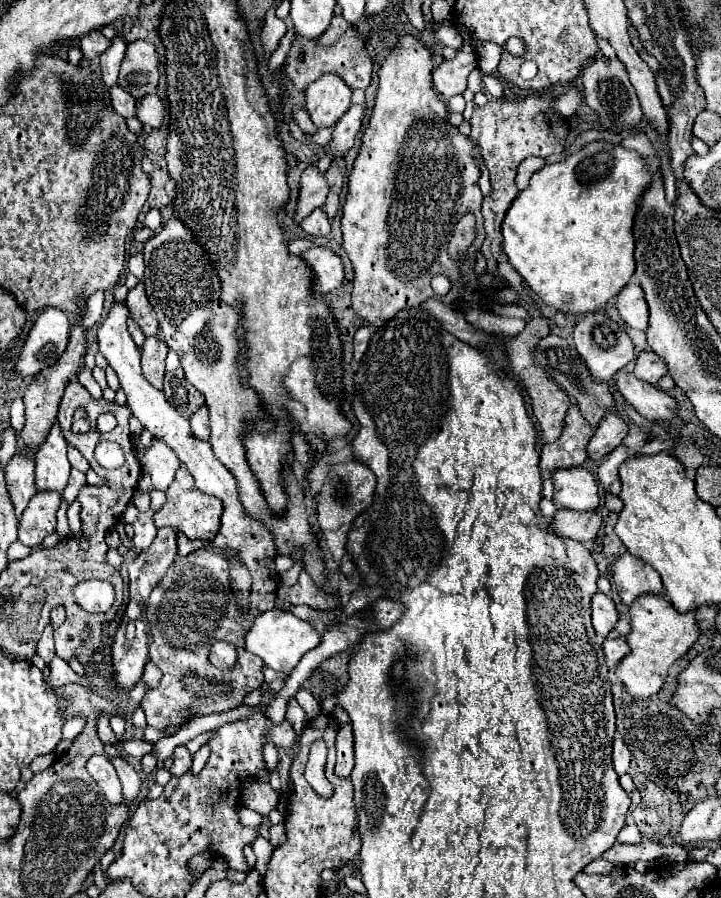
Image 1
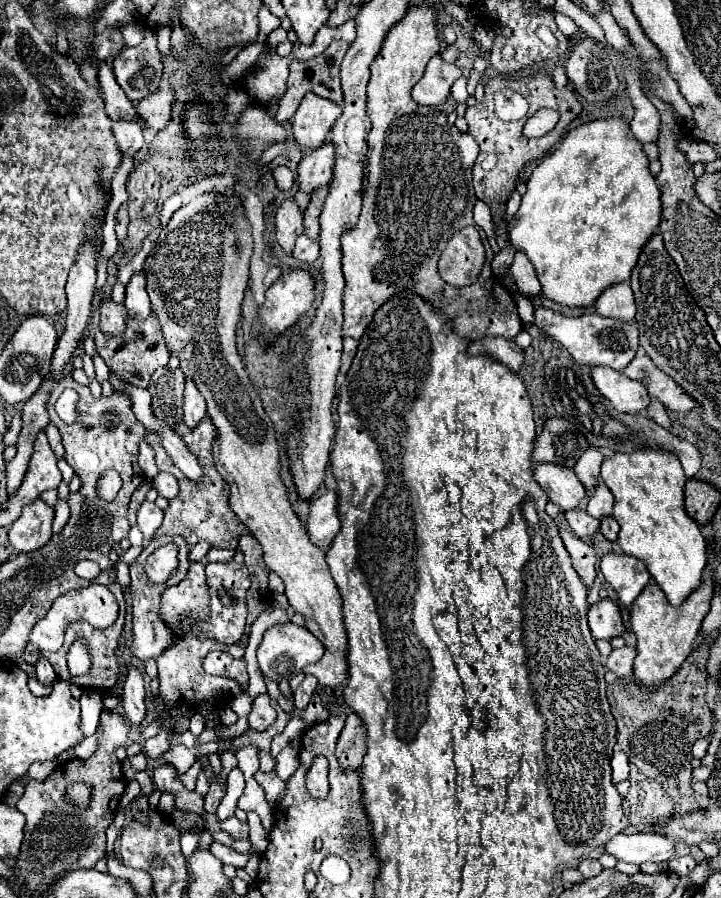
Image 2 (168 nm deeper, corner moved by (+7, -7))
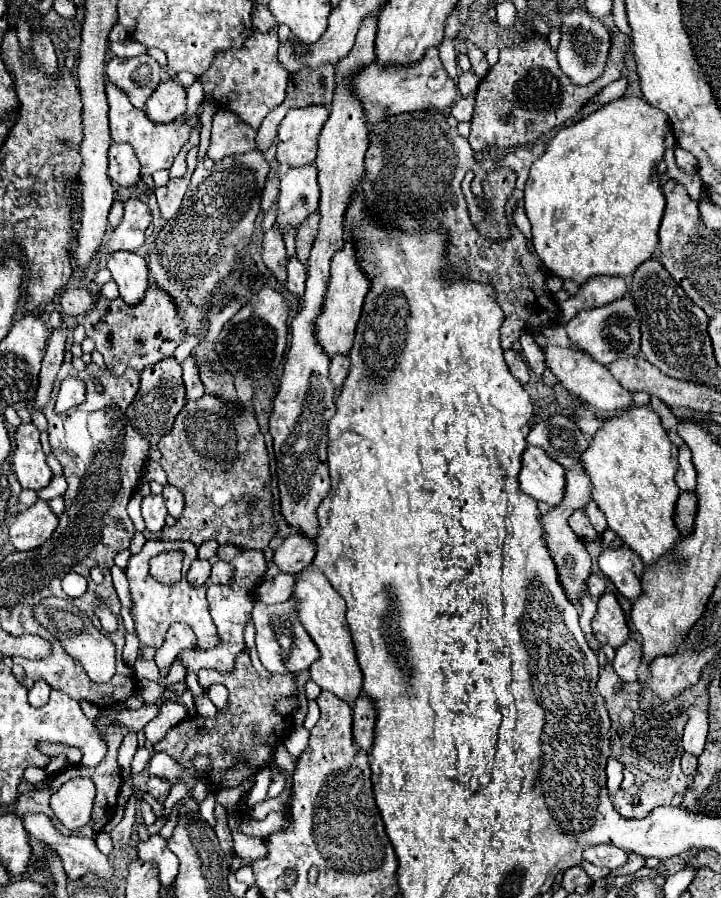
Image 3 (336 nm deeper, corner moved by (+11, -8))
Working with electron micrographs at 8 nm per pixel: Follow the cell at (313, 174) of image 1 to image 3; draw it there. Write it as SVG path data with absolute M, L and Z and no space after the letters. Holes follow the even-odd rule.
M274 225L274 229L264 233L262 247L264 247L264 251L262 251L264 263L268 265L268 269L272 269L272 273L276 275L276 279L280 283L286 283L286 261L288 261L288 255L286 255L286 245L284 245L282 233L280 233L280 229L276 225Z

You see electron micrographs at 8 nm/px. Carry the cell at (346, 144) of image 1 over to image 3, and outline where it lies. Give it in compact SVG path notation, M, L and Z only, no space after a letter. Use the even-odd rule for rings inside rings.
M316 165L292 167L280 179L276 225L282 233L286 233L290 225L298 227L312 211L318 209L318 201L320 189L316 181Z

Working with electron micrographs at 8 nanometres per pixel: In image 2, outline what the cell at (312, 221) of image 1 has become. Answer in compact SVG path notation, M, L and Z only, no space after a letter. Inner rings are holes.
M298 236L296 238L296 246L294 246L294 252L292 256L296 260L302 260L304 264L314 264L318 260L318 252L320 252L320 246L316 240L308 240L306 236Z

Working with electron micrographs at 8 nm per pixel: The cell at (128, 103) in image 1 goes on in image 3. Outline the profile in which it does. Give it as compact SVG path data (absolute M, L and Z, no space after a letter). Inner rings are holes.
M112 143L108 149L108 177L122 187L134 187L140 177L140 163L134 155L132 145Z

